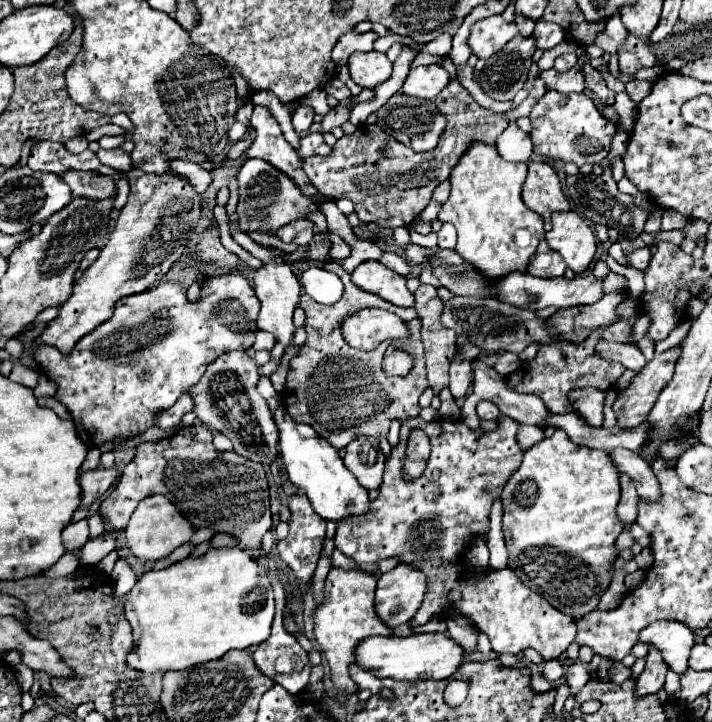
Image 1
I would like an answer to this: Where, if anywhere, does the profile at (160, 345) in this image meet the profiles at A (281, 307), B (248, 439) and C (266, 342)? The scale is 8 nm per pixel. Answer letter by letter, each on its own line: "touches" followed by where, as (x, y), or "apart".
A: touches (260, 307)
B: touches (210, 363)
C: touches (254, 338)

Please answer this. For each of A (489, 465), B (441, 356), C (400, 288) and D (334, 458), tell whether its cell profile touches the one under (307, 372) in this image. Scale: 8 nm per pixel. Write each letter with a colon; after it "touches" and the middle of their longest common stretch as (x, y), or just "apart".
A: touches (410, 417)
B: touches (422, 345)
C: touches (376, 295)
D: touches (309, 425)

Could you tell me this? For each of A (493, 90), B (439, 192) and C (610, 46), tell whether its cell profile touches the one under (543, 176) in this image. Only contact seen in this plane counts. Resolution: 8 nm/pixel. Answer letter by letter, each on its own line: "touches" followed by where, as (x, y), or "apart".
A: apart
B: apart
C: apart

